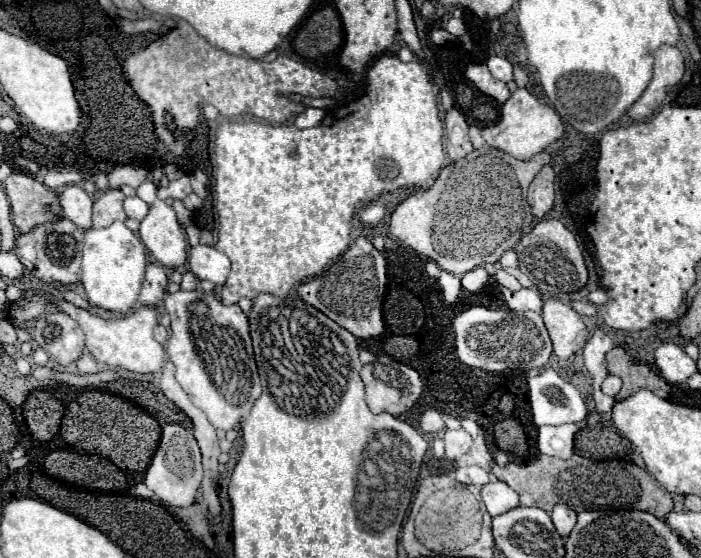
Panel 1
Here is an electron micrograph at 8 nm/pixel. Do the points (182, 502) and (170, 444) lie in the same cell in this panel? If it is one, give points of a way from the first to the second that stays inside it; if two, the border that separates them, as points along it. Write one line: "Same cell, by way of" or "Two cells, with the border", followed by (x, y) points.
Same cell, by way of (188, 483), (174, 468)

